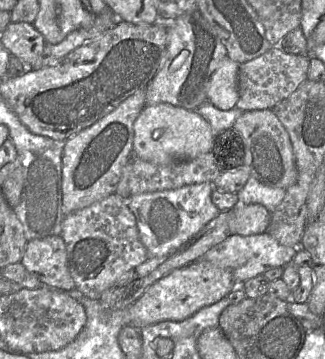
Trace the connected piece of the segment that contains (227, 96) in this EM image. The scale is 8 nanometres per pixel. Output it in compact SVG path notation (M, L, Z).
M226 57L210 77L207 87L207 100L223 111L236 108L239 98L239 66L239 63Z

